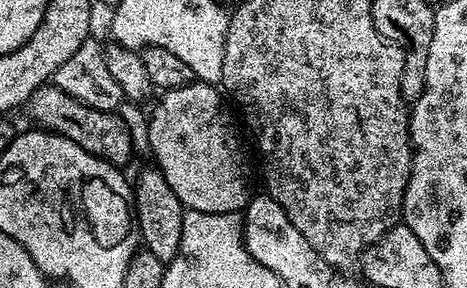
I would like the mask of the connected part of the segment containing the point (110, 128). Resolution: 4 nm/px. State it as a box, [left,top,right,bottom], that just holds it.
[26,86,134,169]

